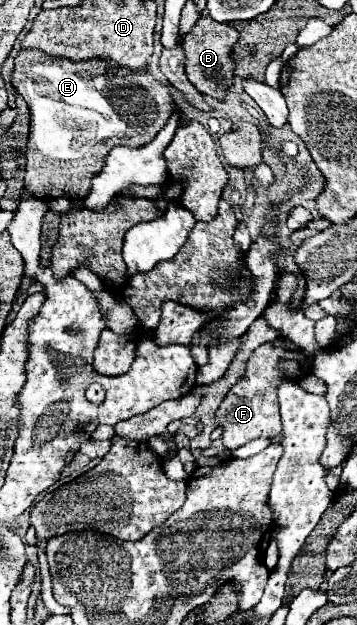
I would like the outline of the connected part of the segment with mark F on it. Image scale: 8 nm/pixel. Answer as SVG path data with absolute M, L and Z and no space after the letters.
M278 336L276 340L264 342L260 348L256 348L248 360L246 374L230 388L226 402L222 402L216 412L216 420L224 428L222 440L228 450L236 450L254 438L276 438L280 434L282 424L278 412L278 384L282 380L292 380L290 376L286 376L286 372L278 368L280 360L296 360L302 366L302 374L312 372L314 358L284 336Z

